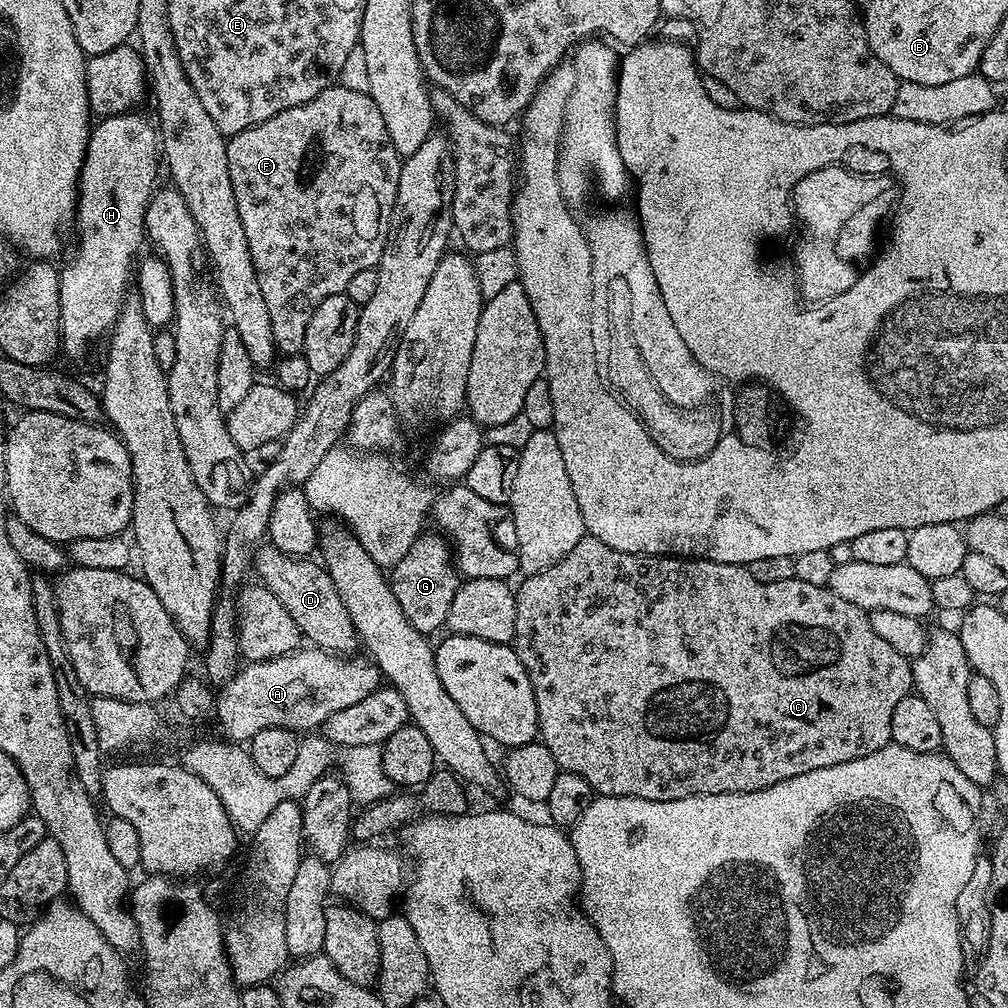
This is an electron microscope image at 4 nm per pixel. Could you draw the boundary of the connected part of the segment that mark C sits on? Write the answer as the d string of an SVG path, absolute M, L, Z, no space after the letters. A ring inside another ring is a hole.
M585 535L554 566L541 572L534 572L523 577L520 588L515 589L516 594L516 638L514 647L522 666L526 666L526 674L530 678L530 686L534 686L534 702L538 702L538 722L540 723L539 739L554 754L557 769L570 774L578 774L578 778L586 778L590 782L596 796L633 796L643 800L657 800L670 802L691 796L709 796L710 794L730 794L731 792L757 792L766 790L766 786L774 786L778 782L786 782L790 778L798 778L798 774L810 774L810 770L822 770L826 766L838 766L842 762L854 762L854 758L862 758L866 754L874 754L882 750L891 741L890 718L894 714L894 706L902 702L913 691L912 666L909 657L898 654L890 642L885 642L870 626L870 618L864 609L854 606L854 602L846 602L838 598L829 588L810 585L800 580L787 580L786 582L758 582L754 574L743 564L723 564L703 558L681 558L678 556L639 556L622 550L614 550L614 546L606 546L598 538Z

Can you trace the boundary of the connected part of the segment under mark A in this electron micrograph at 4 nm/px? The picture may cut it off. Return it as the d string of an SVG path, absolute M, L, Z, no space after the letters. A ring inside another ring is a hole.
M301 646L273 660L245 663L219 689L214 720L232 742L248 742L259 731L270 727L288 728L297 734L319 729L330 714L362 702L362 698L381 687L380 670L371 659L354 659L320 647Z

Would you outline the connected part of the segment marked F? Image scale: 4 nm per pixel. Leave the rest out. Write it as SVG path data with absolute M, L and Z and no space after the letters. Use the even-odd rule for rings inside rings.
M329 86L310 102L294 106L290 110L282 110L274 114L274 118L253 128L242 130L238 135L231 137L227 145L234 202L238 202L238 218L242 218L242 230L246 230L246 246L250 246L250 258L254 262L258 287L262 289L262 299L266 301L266 311L270 314L270 327L274 330L277 353L284 356L299 356L304 351L306 326L310 323L310 314L314 314L314 310L318 310L318 306L322 306L326 298L347 293L350 278L354 278L354 274L359 274L361 270L367 268L375 268L380 263L387 241L395 195L398 193L402 158L394 150L390 134L386 134L386 122L382 122L382 114L378 114L378 106L374 106L372 97L367 92L350 90L343 86Z

